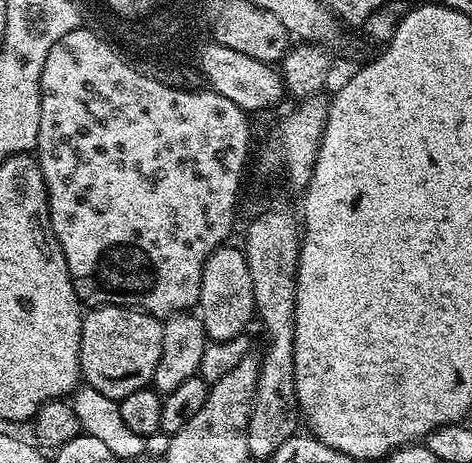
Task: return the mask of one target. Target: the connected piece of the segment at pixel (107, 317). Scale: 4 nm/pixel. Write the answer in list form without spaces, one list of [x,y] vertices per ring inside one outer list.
[[[103,304],[101,308],[90,308],[83,315],[82,329],[80,330],[80,376],[89,387],[100,390],[100,394],[104,394],[111,402],[123,400],[128,394],[132,394],[136,390],[147,387],[153,381],[156,374],[156,365],[160,363],[160,352],[164,350],[164,334],[162,333],[163,321],[157,316],[150,316],[146,312],[142,312],[138,308],[125,308],[124,306],[112,306],[111,304]]]

